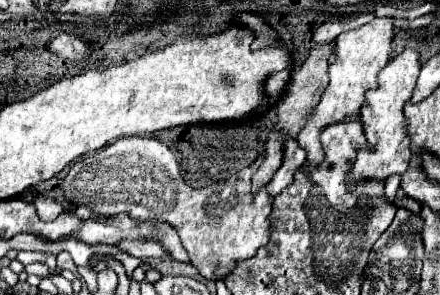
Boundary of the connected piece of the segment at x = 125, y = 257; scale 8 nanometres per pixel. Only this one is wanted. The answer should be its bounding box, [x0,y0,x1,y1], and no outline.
[114,253,142,278]

